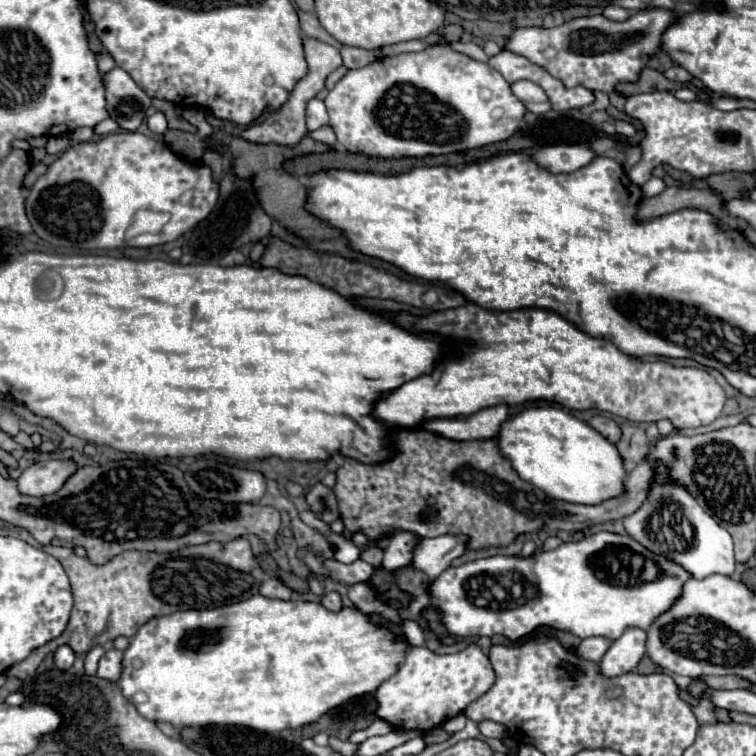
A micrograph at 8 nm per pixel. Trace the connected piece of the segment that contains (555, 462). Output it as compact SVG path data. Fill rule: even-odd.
M535 406L535 408L527 408L527 410L513 414L501 424L497 432L497 446L501 454L511 462L513 470L517 472L521 480L537 486L551 498L575 502L575 504L601 504L603 500L619 496L623 492L625 470L623 470L623 462L621 462L617 448L609 440L601 438L597 430L587 426L587 422L575 418L563 408Z

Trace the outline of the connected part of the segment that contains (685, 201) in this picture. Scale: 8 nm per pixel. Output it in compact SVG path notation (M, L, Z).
M671 186L665 192L661 192L659 196L653 198L645 198L635 214L635 220L643 222L643 220L653 220L683 208L691 208L691 210L705 210L709 212L715 222L721 226L721 230L745 230L747 222L739 220L739 218L731 218L727 214L727 210L723 208L723 200L719 196L715 196L709 188L679 188L679 186Z

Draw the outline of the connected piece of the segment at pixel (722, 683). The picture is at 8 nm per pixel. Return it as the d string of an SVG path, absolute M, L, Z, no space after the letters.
M733 674L729 676L701 676L701 682L705 682L709 688L721 688L721 690L731 690L731 688L751 688L751 682L745 678L737 678Z

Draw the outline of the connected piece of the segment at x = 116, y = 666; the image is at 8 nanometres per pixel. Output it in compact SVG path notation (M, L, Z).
M107 650L103 654L103 658L99 660L99 668L97 668L97 676L99 678L107 678L107 680L117 680L121 674L121 658L123 652L121 650Z

